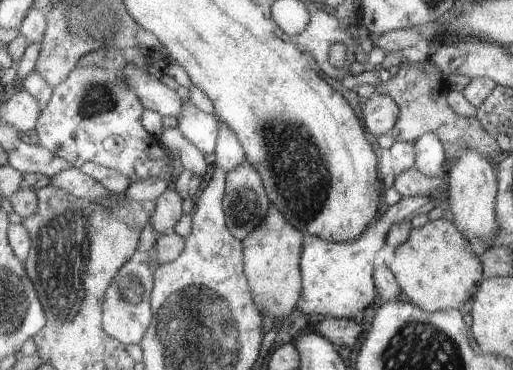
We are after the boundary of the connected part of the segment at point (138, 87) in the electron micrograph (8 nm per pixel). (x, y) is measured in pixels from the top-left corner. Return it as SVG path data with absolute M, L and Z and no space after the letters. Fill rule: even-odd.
M134 62L126 64L120 71L125 82L139 95L145 109L156 110L164 117L169 115L179 121L184 100L178 91L170 89Z

